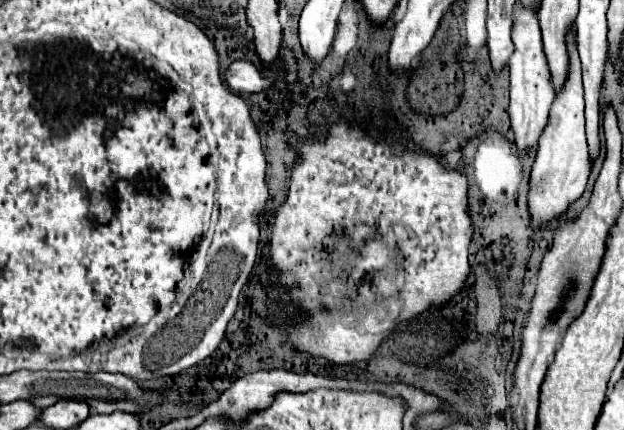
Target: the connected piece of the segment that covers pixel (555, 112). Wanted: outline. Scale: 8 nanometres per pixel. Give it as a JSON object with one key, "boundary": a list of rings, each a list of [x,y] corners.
{"boundary":[[[570,27],[568,35],[568,75],[564,89],[556,91],[554,105],[550,109],[550,121],[546,123],[546,129],[542,131],[542,137],[538,141],[538,155],[536,163],[532,167],[530,177],[530,193],[528,193],[528,207],[532,225],[544,227],[552,219],[566,213],[566,209],[584,193],[588,175],[590,175],[590,153],[586,143],[586,131],[584,131],[584,97],[582,97],[582,79],[580,79],[580,59],[576,51],[576,31]]]}

